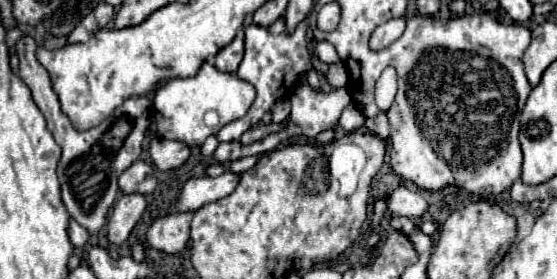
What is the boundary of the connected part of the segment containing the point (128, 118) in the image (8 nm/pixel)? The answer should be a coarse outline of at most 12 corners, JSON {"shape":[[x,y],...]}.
{"shape":[[34,38],[16,42],[20,78],[62,148],[66,210],[92,236],[118,174],[140,158],[150,98],[126,100],[78,132]]}

